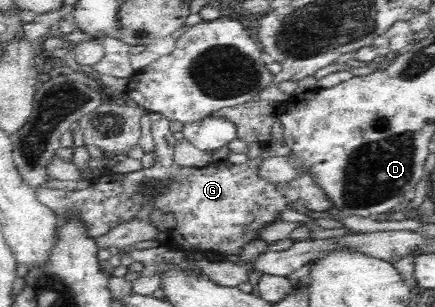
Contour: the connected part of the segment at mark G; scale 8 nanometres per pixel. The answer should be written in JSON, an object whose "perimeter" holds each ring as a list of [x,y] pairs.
{"perimeter":[[[151,111],[148,114],[152,124],[150,131],[155,140],[153,167],[131,173],[108,171],[97,176],[87,188],[80,190],[37,188],[36,197],[39,202],[54,210],[58,218],[67,218],[71,210],[77,210],[89,234],[97,239],[122,220],[133,218],[152,200],[153,210],[161,210],[164,215],[173,214],[177,220],[177,228],[169,236],[168,244],[190,253],[214,251],[225,257],[241,254],[245,243],[257,240],[259,231],[266,224],[281,219],[281,212],[291,208],[287,204],[301,204],[315,212],[327,212],[335,208],[327,191],[319,185],[318,178],[307,165],[299,167],[299,174],[282,183],[273,182],[259,174],[263,161],[272,157],[289,159],[292,156],[292,151],[283,139],[270,139],[263,144],[261,154],[255,160],[244,164],[223,161],[205,168],[183,168],[174,162],[177,140],[169,128],[170,120],[163,114]]]}

